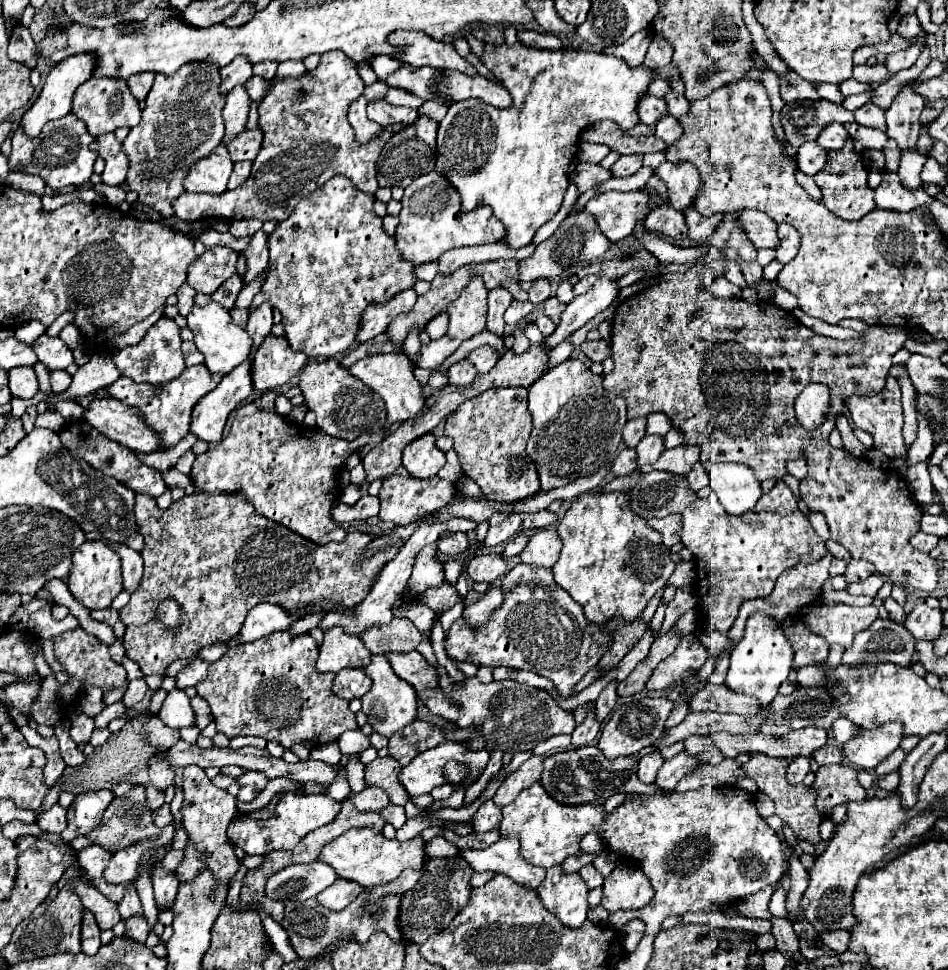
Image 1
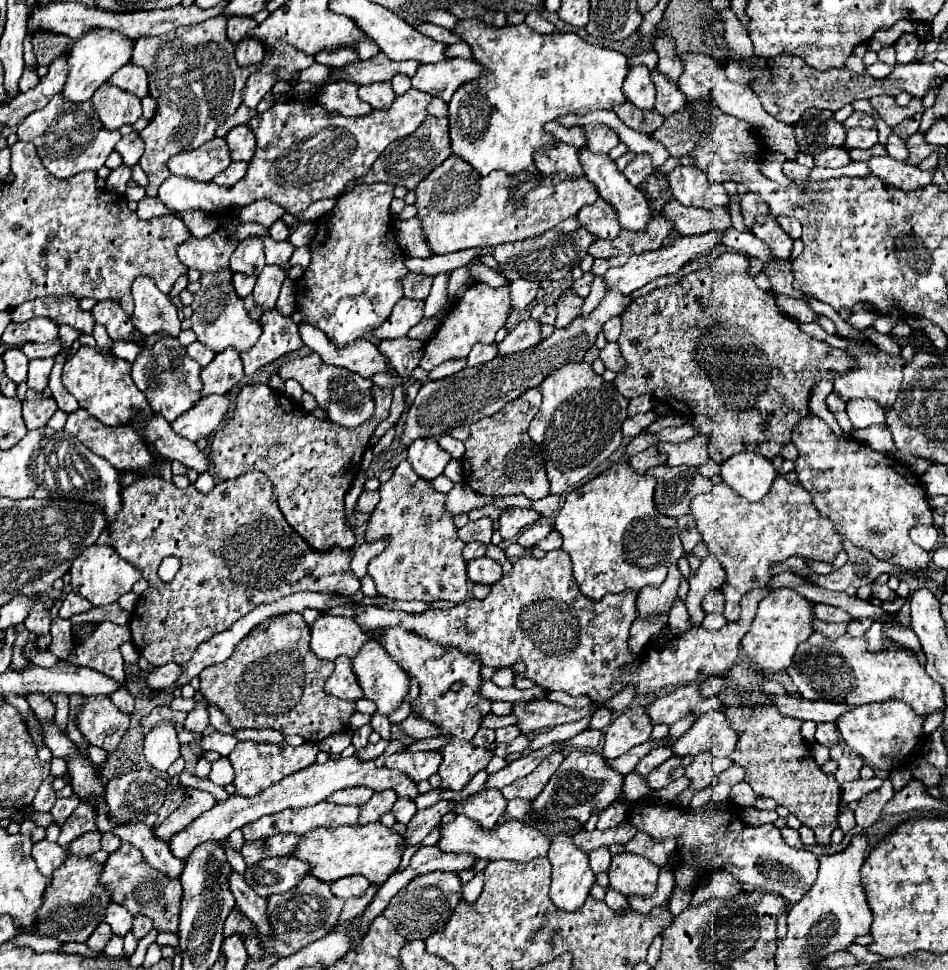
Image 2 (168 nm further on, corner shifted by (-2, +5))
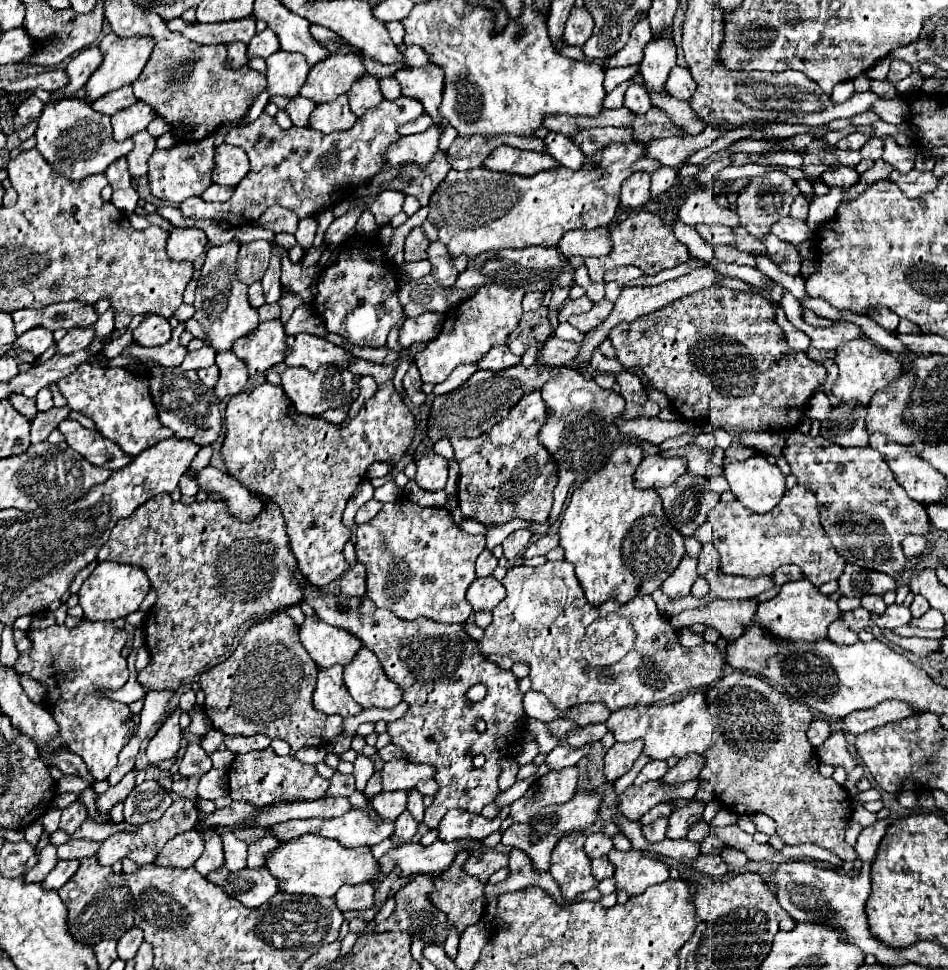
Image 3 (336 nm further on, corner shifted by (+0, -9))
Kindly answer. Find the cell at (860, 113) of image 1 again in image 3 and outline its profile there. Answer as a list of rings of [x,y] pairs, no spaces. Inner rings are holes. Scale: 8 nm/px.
[[[852,133],[852,135],[848,135],[848,137],[844,137],[844,139],[840,139],[840,141],[836,143],[836,147],[848,149],[848,151],[862,149],[862,145],[864,145],[864,135],[862,135],[862,133]]]

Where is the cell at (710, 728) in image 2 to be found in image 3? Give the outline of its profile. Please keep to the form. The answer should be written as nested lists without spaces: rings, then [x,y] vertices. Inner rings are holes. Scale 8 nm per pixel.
[[[688,755],[688,757],[680,759],[680,763],[674,769],[668,769],[668,773],[660,781],[674,787],[678,783],[684,783],[684,781],[690,781],[690,779],[698,779],[698,775],[702,771],[702,765],[704,765],[704,757],[702,755]]]

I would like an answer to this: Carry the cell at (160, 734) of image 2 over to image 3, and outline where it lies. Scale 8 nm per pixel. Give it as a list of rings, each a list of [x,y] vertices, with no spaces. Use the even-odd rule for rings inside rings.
[[[180,707],[172,711],[168,719],[162,723],[162,727],[156,731],[156,735],[150,739],[146,747],[146,757],[150,765],[156,765],[164,759],[172,759],[180,749],[180,731],[182,731],[178,725],[180,713],[182,713]]]

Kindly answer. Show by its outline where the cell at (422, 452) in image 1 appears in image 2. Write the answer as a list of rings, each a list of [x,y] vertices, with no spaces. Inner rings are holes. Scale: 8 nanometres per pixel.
[[[418,439],[408,447],[408,463],[422,479],[428,481],[442,475],[450,459],[450,453],[440,449],[434,439]]]

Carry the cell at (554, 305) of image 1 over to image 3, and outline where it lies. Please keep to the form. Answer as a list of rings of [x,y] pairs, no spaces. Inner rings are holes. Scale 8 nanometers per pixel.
[[[602,299],[602,301],[600,301],[598,305],[594,305],[588,313],[584,313],[584,315],[574,315],[568,323],[570,323],[572,327],[576,327],[578,331],[588,333],[588,331],[592,331],[594,327],[598,327],[598,325],[612,313],[612,309],[614,309],[614,303],[608,301],[608,299]]]

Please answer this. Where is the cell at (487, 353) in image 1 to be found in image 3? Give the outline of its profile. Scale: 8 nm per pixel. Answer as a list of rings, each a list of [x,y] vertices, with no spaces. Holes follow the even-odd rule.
[[[552,337],[542,345],[542,353],[538,355],[538,359],[552,367],[578,367],[578,361],[576,361],[578,351],[580,351],[580,343]]]

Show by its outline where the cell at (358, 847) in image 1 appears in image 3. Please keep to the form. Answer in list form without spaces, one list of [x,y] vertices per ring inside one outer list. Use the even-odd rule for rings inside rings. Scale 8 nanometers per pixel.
[[[300,835],[298,839],[282,841],[274,851],[266,855],[266,869],[278,879],[278,891],[304,893],[314,897],[334,897],[342,885],[368,883],[376,877],[376,859],[370,847],[346,849],[338,841],[318,835]]]

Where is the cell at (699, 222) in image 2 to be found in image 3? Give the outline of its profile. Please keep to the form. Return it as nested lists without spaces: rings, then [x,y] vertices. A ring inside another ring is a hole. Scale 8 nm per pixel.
[[[700,225],[700,227],[696,227],[696,231],[710,245],[736,245],[736,239],[734,239],[734,233],[732,233],[730,227],[724,227],[724,225]]]

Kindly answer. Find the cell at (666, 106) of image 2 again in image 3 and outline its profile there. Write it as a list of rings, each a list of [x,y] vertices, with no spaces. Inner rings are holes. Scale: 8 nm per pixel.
[[[652,37],[652,41],[644,47],[644,59],[640,63],[640,73],[646,83],[660,93],[664,91],[664,83],[668,71],[676,65],[676,45],[670,37]]]

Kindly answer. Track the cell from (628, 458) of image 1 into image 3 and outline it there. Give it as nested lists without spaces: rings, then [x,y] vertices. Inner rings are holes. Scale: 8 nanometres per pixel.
[[[650,455],[638,465],[638,469],[634,473],[634,485],[638,489],[668,487],[680,475],[686,473],[686,469],[688,469],[686,465],[688,463],[682,457],[664,459],[662,455]]]

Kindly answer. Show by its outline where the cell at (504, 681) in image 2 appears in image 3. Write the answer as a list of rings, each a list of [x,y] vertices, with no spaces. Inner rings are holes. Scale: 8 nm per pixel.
[[[528,691],[524,695],[524,709],[526,709],[526,715],[528,717],[534,717],[538,721],[544,721],[544,723],[550,723],[550,721],[556,721],[556,719],[564,719],[564,711],[554,707],[544,693],[538,693],[538,691]]]

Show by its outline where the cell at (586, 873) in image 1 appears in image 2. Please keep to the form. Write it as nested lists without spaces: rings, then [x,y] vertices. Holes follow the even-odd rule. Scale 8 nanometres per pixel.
[[[596,849],[594,853],[588,853],[590,857],[590,867],[592,871],[598,875],[598,873],[608,873],[608,867],[610,867],[610,851],[608,849]]]

